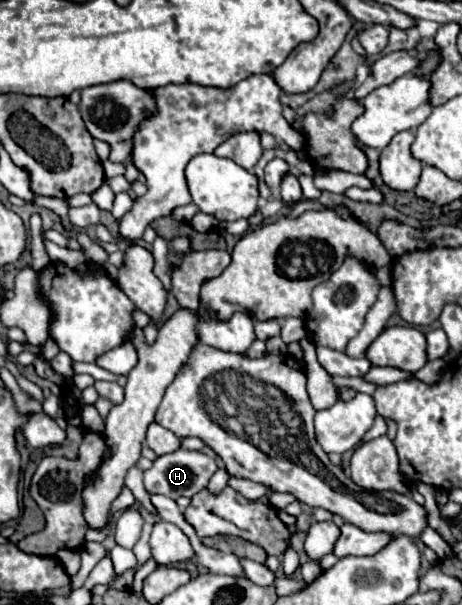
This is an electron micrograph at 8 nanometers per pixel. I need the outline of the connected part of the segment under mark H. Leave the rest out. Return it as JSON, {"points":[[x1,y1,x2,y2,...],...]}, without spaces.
{"points":[[184,447,176,449,174,453,168,455,160,455,154,465,144,471,144,487,150,489,150,493,162,493,170,499,178,499,178,497,192,497,194,493,202,491,208,485,208,479,216,473,216,461,212,457,208,457,202,451,188,451]]}

